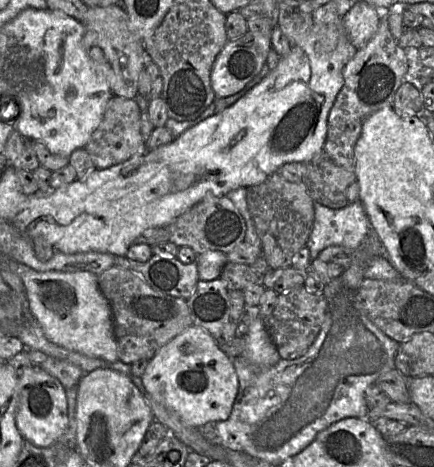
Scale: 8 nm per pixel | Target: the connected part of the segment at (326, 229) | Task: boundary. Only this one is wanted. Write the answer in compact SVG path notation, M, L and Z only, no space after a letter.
M316 201L313 204L314 223L306 245L312 260L317 258L324 248L332 245L355 251L372 228L361 201L350 203L341 209L330 209Z

